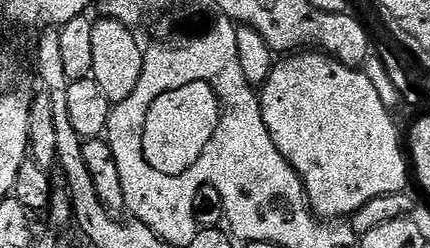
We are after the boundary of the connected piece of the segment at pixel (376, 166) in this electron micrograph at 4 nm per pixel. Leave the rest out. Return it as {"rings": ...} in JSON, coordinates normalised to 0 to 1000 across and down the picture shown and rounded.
{"rings":[[[709,202],[698,218],[672,218],[637,254],[630,298],[616,319],[616,335],[605,343],[602,399],[612,492],[640,573],[649,621],[658,621],[658,637],[667,637],[667,653],[695,702],[695,718],[709,754],[709,778],[719,790],[719,827],[728,835],[728,851],[737,859],[740,875],[753,879],[765,895],[781,891],[781,871],[819,875],[821,859],[833,855],[853,815],[912,774],[930,778],[940,762],[933,754],[940,750],[942,722],[949,710],[953,722],[956,694],[947,673],[947,629],[937,609],[935,552],[933,565],[923,552],[923,516],[914,504],[912,476],[905,472],[912,468],[909,440],[891,427],[891,395],[881,395],[881,363],[872,363],[872,347],[863,347],[863,315],[853,315],[847,282],[812,274],[805,258],[791,258],[770,226],[726,202]]]}

